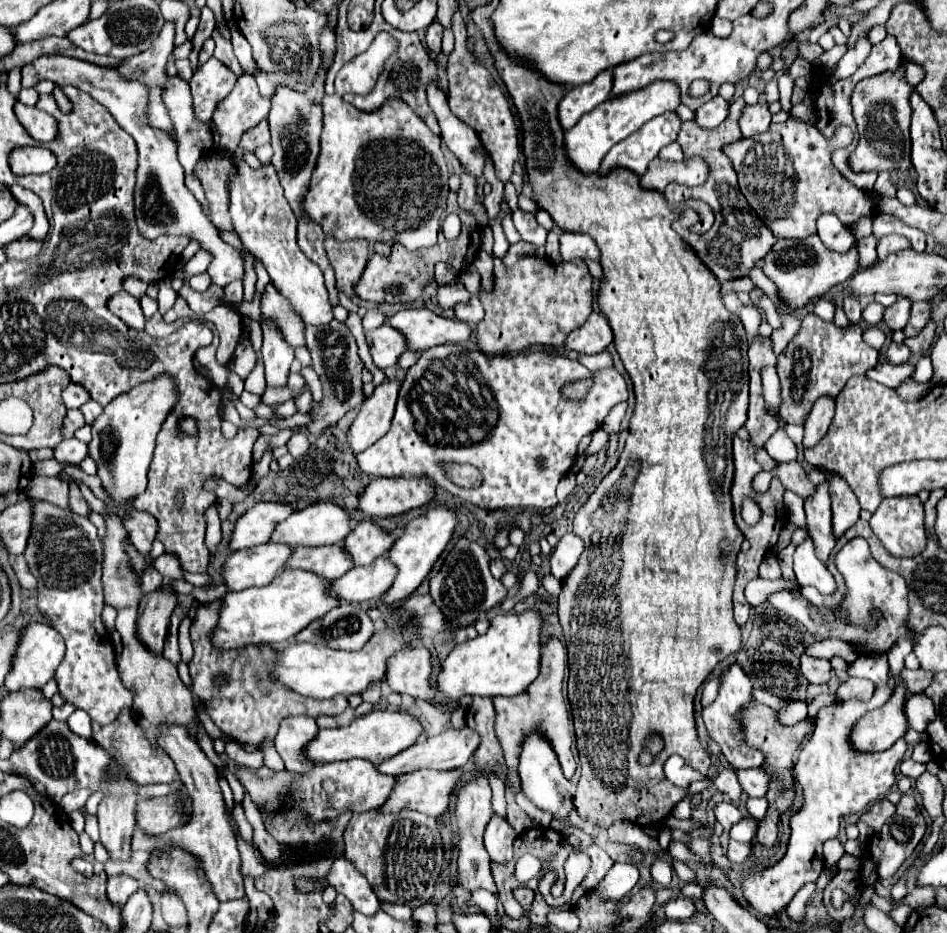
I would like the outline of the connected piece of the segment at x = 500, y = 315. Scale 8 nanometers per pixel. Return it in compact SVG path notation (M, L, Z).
M481 229L481 249L493 257L493 289L487 293L479 289L481 303L485 307L485 317L477 325L479 347L483 353L501 355L505 351L521 351L529 345L551 345L563 347L569 333L585 323L591 315L593 293L591 275L587 265L579 261L563 261L555 265L549 257L539 259L535 255L521 257L515 267L505 267L503 259L493 255L493 233L491 229Z

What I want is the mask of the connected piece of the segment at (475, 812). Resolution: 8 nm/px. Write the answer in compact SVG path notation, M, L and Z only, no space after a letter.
M477 777L473 783L465 785L459 791L459 801L457 801L457 809L455 809L455 817L457 817L457 873L459 873L459 883L467 889L473 891L477 887L483 887L491 893L497 893L495 881L491 877L491 859L487 855L487 851L483 849L483 831L487 827L487 821L491 819L493 811L491 811L491 787L487 777Z

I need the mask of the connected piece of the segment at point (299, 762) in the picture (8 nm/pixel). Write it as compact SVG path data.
M307 715L287 717L281 721L279 733L275 737L275 749L285 761L285 769L305 773L307 769L315 767L311 765L311 761L307 761L307 757L303 757L303 745L307 745L307 741L315 737L315 733L317 733L315 719Z

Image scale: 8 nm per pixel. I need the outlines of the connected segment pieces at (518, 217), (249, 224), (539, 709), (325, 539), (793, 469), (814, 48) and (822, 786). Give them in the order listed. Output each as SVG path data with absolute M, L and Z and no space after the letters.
M513 211L513 223L517 227L517 231L521 233L521 239L523 241L529 241L529 243L535 243L535 245L545 245L545 239L547 239L547 231L535 221L535 217L527 211Z
M241 163L237 167L237 175L231 181L231 219L233 219L233 227L235 233L241 237L243 247L249 249L255 257L259 257L271 277L271 283L275 283L275 289L279 289L279 293L283 293L283 297L287 297L287 301L291 303L291 307L295 309L295 313L299 313L299 317L303 317L305 323L309 325L329 325L333 319L331 313L331 303L329 303L329 293L323 281L323 273L321 269L309 261L303 251L297 247L297 237L295 237L295 229L297 229L297 219L287 203L287 199L283 197L283 187L279 185L279 177L275 177L275 167L267 165L261 169L251 169L247 163Z
M551 639L547 645L541 647L541 673L539 677L529 685L529 689L521 695L515 697L495 697L495 711L497 711L497 737L501 741L503 753L505 753L505 765L507 769L517 769L519 765L519 753L523 749L523 741L529 737L533 731L545 733L551 741L551 747L555 749L555 755L559 757L563 775L567 779L573 777L577 769L577 753L573 749L575 743L575 733L573 733L573 723L567 713L567 705L561 693L561 683L563 683L563 673L565 673L565 663L567 663L567 649L559 639Z
M315 501L301 511L295 511L291 517L281 521L277 529L271 535L271 541L281 541L287 545L305 545L305 547L315 547L315 545L341 545L351 533L351 517L349 513L339 507L333 501Z
M787 461L787 463L777 463L777 467L771 471L773 477L779 477L781 485L789 491L795 491L801 497L809 497L815 491L815 485L809 483L803 467L797 461Z
M801 43L801 45L799 45L799 53L801 53L801 57L805 57L805 59L817 59L817 57L823 53L823 49L821 49L819 43L815 43L815 45Z
M887 655L859 656L850 664L849 676L873 681L876 685L873 699L869 703L861 703L855 699L847 703L831 703L823 707L815 717L815 729L811 733L811 739L801 749L793 769L795 781L803 787L803 807L789 819L791 837L787 843L787 853L773 867L749 875L743 881L745 899L759 913L779 913L783 907L787 907L787 903L805 883L817 881L817 877L825 869L823 843L827 839L837 837L839 819L849 813L859 813L869 803L883 799L883 795L889 793L889 789L895 785L895 765L901 763L907 751L905 739L899 739L889 751L879 753L859 753L851 745L851 729L857 725L857 721L871 709L881 707L889 699L891 689L887 687L888 674Z

